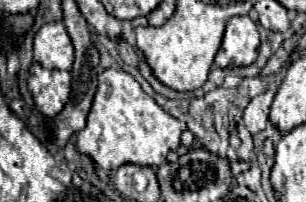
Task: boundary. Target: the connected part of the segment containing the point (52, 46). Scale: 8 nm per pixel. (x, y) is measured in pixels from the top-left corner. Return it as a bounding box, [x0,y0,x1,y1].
[34,23,74,69]

